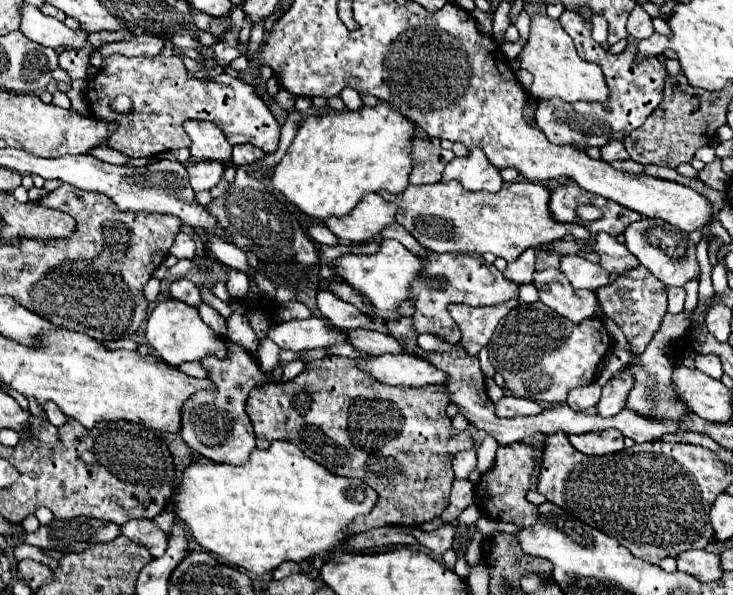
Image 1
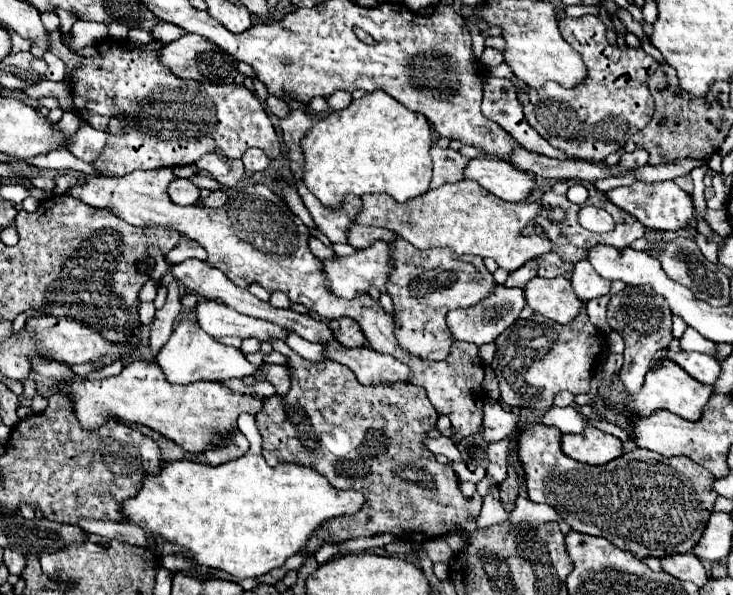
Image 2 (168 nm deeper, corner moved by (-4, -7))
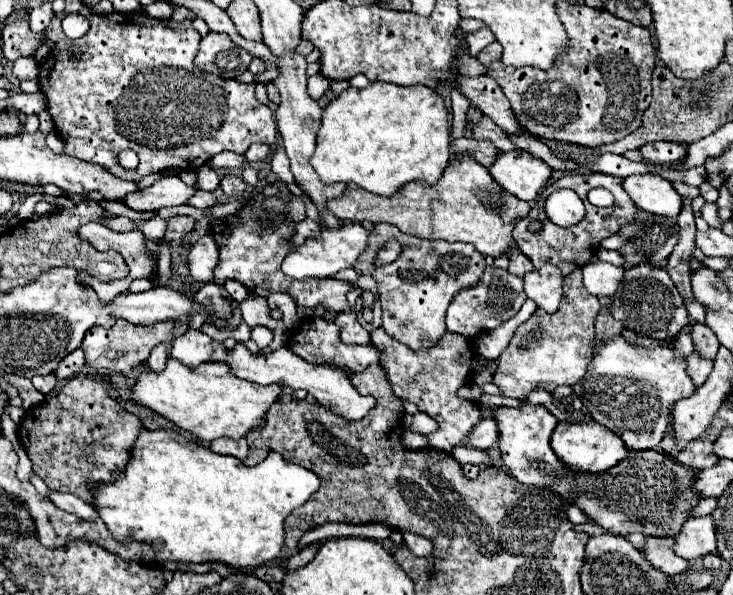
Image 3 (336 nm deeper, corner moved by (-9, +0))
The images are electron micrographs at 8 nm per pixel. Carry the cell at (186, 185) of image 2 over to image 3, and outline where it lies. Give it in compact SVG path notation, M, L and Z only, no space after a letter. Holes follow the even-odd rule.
M179 176L159 178L153 186L129 194L123 202L133 210L159 210L163 206L185 204L195 194L195 186L185 184Z

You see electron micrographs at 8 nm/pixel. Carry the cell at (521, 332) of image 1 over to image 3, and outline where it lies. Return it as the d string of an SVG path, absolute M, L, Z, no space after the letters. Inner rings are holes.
M581 270L571 272L565 278L565 300L561 302L561 308L553 314L535 310L535 314L515 330L509 346L497 360L499 366L495 370L493 384L497 384L505 396L517 400L529 398L529 394L539 386L553 394L561 384L577 384L587 374L587 366L593 356L593 324L597 314L599 300L583 288Z

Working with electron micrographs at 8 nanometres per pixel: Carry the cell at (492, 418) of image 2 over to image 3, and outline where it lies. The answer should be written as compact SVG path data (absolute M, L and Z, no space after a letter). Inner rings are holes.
M483 418L475 428L473 432L469 434L469 444L473 448L479 448L479 450L487 450L491 448L495 442L497 442L497 434L499 434L499 428L495 424L493 418Z

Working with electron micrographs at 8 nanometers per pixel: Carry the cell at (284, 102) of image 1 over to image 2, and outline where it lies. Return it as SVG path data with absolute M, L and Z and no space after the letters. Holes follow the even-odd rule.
M268 95L268 99L266 99L266 105L268 105L268 109L276 115L276 117L284 117L284 115L288 115L288 105L286 105L286 101L282 101L282 99L278 99L278 97L272 97L272 95Z

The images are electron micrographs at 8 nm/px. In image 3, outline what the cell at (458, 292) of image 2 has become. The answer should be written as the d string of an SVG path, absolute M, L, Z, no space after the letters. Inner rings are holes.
M375 224L369 232L369 248L363 252L361 260L353 266L359 274L375 276L379 284L379 298L383 308L383 328L395 340L407 344L415 350L427 350L439 344L439 336L445 336L445 312L453 296L465 288L479 284L485 272L485 256L475 250L475 246L465 242L445 242L445 240L423 240L411 234L399 232L391 224ZM397 240L401 244L401 254L395 262L377 266L375 258L385 242Z

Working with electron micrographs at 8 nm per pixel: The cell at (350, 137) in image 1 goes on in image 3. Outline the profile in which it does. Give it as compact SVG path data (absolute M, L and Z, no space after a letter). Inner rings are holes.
M371 82L367 88L349 88L325 110L317 132L317 150L311 166L323 184L355 182L361 188L393 196L409 182L435 184L449 162L447 106L443 96L425 86L403 88Z

